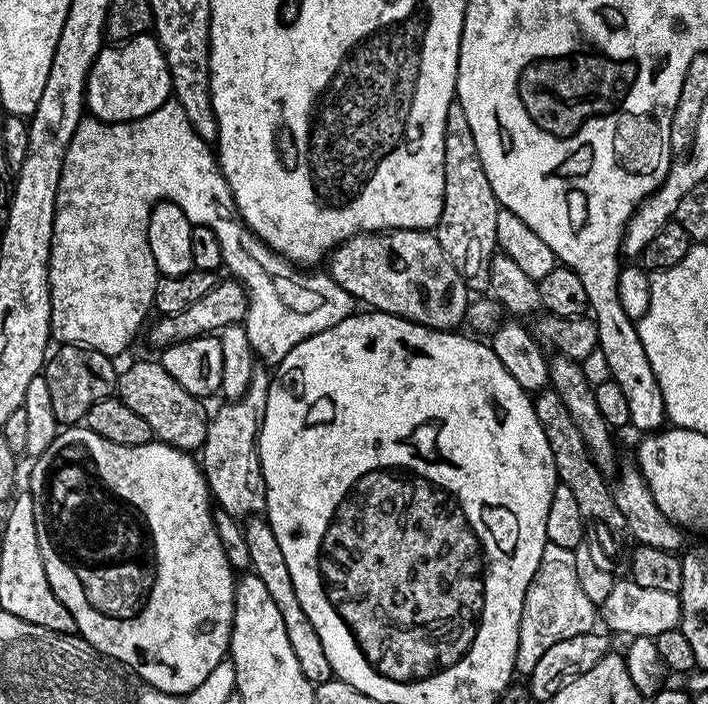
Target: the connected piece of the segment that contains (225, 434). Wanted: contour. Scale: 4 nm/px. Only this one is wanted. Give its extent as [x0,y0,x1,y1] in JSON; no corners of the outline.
[198,366,270,518]

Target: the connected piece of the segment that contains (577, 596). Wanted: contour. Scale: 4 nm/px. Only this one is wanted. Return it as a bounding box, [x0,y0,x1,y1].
[516,544,598,674]

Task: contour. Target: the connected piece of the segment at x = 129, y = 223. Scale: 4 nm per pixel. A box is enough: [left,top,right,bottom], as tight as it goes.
[48,98,358,366]

